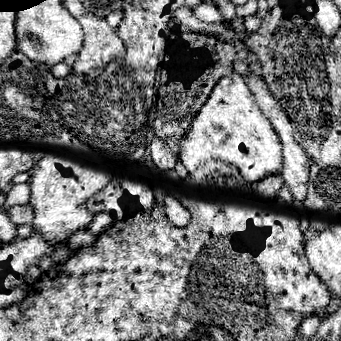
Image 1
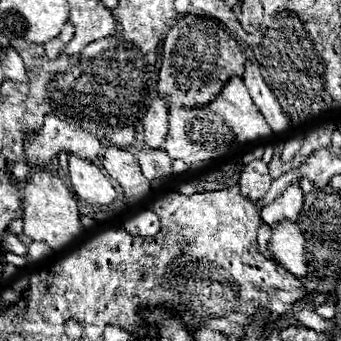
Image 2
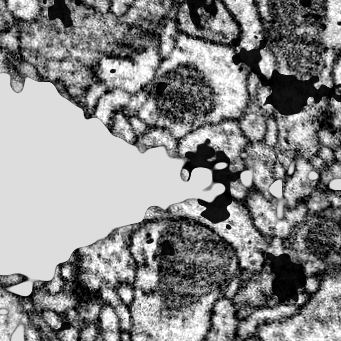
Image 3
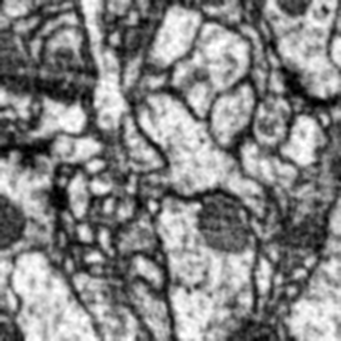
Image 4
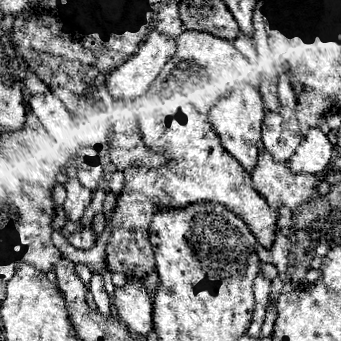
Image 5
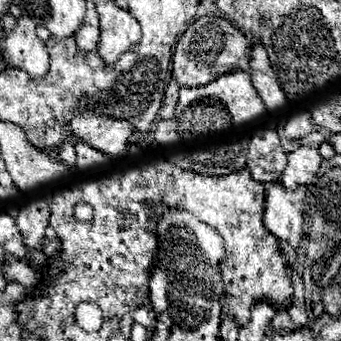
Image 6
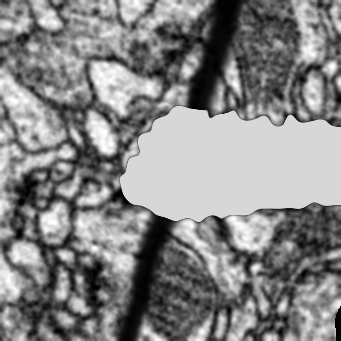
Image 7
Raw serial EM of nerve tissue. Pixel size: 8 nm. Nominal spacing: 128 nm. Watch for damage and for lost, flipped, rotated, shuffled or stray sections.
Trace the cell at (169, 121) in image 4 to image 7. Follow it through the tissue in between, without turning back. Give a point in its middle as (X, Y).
(133, 240)

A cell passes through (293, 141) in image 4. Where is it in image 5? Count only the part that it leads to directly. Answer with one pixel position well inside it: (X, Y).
(313, 155)

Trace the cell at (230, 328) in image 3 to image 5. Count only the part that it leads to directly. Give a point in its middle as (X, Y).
(261, 288)

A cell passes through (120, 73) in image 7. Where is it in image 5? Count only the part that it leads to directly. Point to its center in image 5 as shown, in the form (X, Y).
(135, 75)

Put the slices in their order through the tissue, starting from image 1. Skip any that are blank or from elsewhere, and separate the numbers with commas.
1, 2, 6, 7, 3, 5, 4

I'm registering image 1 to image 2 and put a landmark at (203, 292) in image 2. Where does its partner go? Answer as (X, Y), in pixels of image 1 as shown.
(234, 286)

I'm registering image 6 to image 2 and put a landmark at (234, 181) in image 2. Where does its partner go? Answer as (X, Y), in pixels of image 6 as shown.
(241, 167)

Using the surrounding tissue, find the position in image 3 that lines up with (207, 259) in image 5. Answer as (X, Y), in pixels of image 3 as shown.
(184, 255)

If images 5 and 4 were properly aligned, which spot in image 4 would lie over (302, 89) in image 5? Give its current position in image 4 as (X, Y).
(292, 88)

